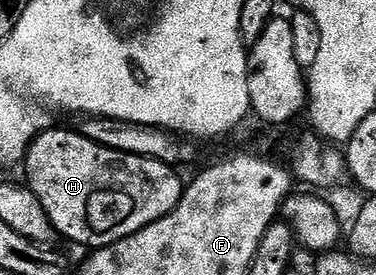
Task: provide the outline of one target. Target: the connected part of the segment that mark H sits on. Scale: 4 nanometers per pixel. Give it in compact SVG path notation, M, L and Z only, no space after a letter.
M76 129L44 131L41 135L39 132L28 146L22 170L28 174L26 186L32 190L34 197L38 197L38 201L42 201L42 209L46 209L46 217L50 217L57 236L65 235L70 242L81 243L87 249L108 247L166 217L183 199L186 186L175 166L150 157L106 149Z

